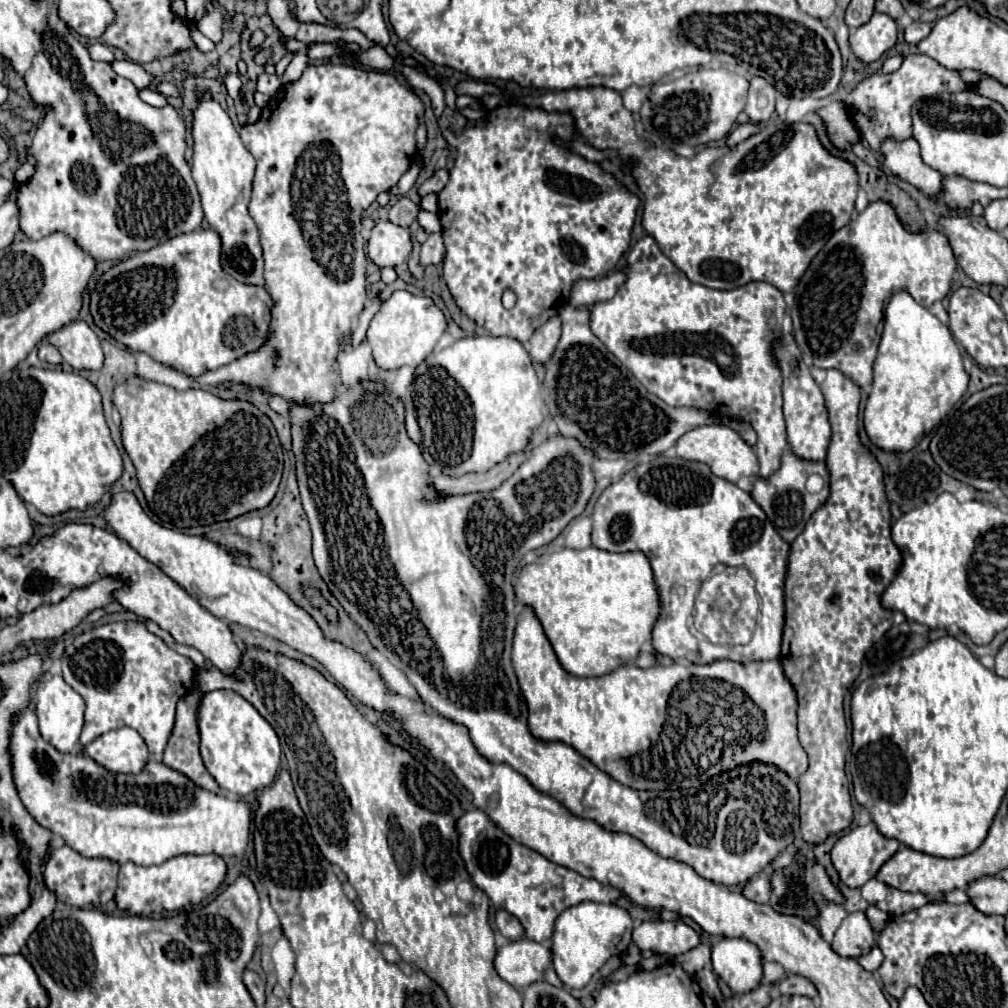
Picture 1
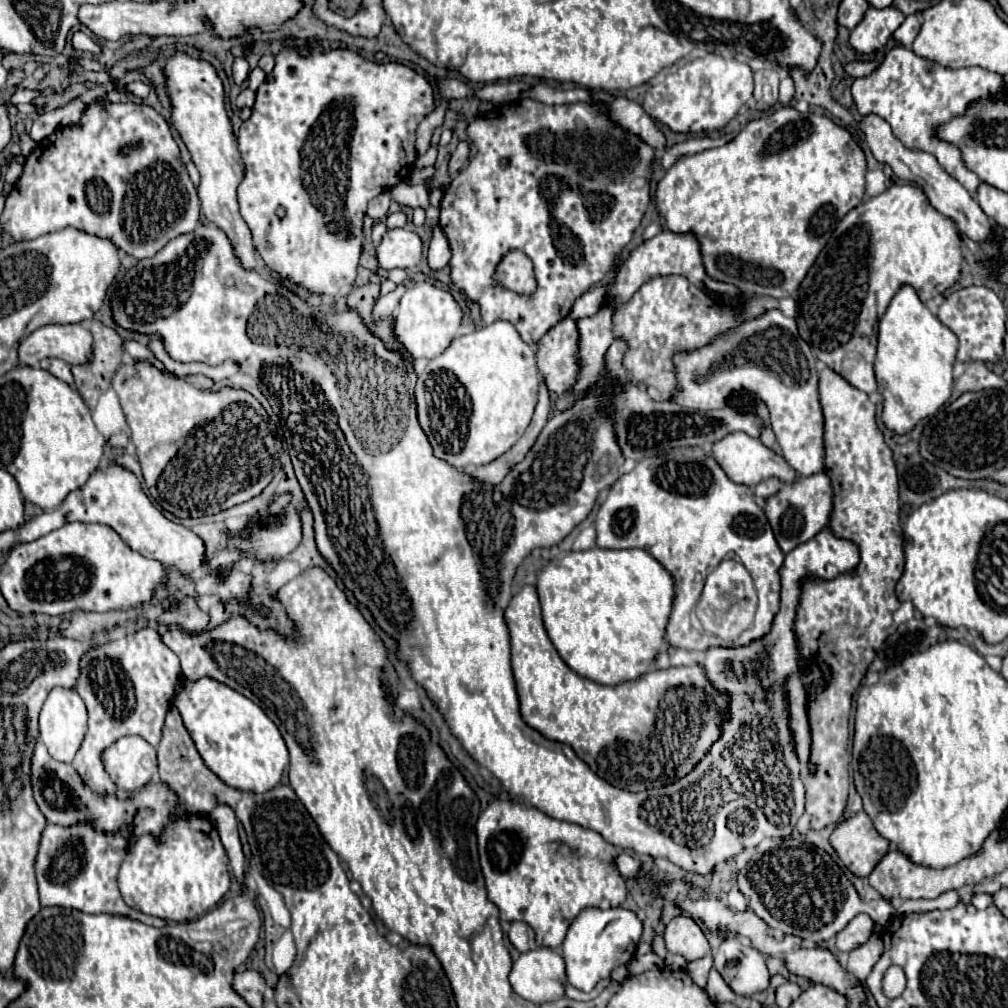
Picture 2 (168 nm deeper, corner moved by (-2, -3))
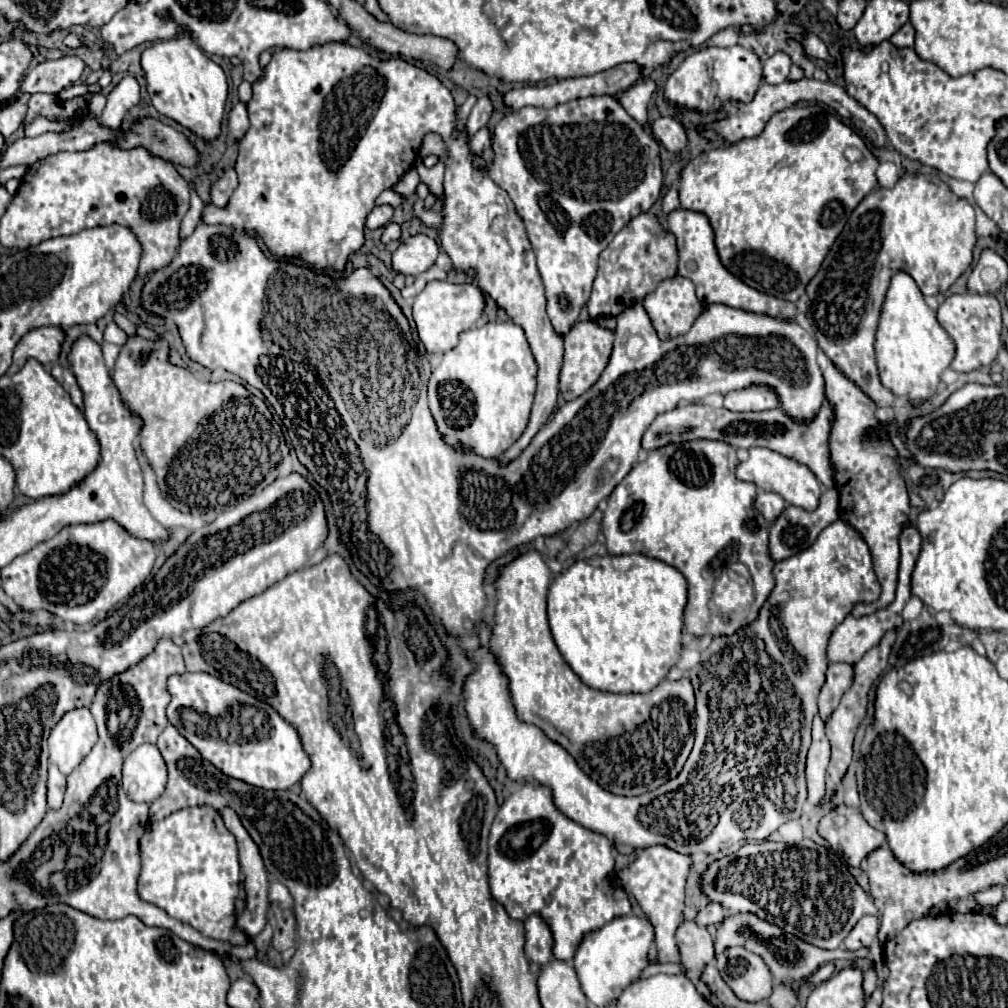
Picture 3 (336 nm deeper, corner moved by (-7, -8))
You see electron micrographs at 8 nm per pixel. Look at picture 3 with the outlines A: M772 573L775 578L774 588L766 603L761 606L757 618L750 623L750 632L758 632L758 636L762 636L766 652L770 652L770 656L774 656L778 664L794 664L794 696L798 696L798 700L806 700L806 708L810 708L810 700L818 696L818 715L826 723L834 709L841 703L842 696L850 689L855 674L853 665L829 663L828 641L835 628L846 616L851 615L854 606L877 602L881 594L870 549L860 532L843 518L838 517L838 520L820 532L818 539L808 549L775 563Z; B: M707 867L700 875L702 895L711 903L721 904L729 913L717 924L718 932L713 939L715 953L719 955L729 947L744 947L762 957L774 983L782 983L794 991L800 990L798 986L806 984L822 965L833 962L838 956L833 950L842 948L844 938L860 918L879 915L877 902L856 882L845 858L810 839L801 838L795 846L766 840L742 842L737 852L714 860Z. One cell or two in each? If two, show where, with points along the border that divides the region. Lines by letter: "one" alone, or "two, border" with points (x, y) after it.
A: two, border (829, 663), (824, 680), (818, 696)
B: two, border (729, 913), (731, 911), (751, 911), (767, 921), (776, 923), (808, 943), (832, 951)

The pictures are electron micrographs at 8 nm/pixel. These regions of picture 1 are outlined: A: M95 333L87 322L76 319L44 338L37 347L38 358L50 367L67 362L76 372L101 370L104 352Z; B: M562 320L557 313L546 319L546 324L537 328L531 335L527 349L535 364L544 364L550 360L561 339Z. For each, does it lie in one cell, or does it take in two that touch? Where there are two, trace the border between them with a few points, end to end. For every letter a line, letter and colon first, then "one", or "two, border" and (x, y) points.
A: two, border (44, 341), (50, 343), (58, 351), (63, 361)
B: one

